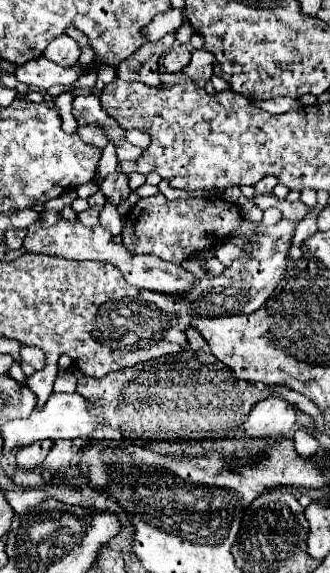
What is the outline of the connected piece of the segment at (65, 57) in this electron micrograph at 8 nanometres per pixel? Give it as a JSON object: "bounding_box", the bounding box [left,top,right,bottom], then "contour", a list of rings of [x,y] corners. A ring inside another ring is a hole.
{"bounding_box":[43,35,81,65],"contour":[[[61,35],[57,39],[53,39],[47,49],[43,51],[43,57],[49,59],[49,61],[55,61],[59,65],[73,65],[81,55],[81,47],[77,45],[75,39],[67,37],[67,35]]]}

